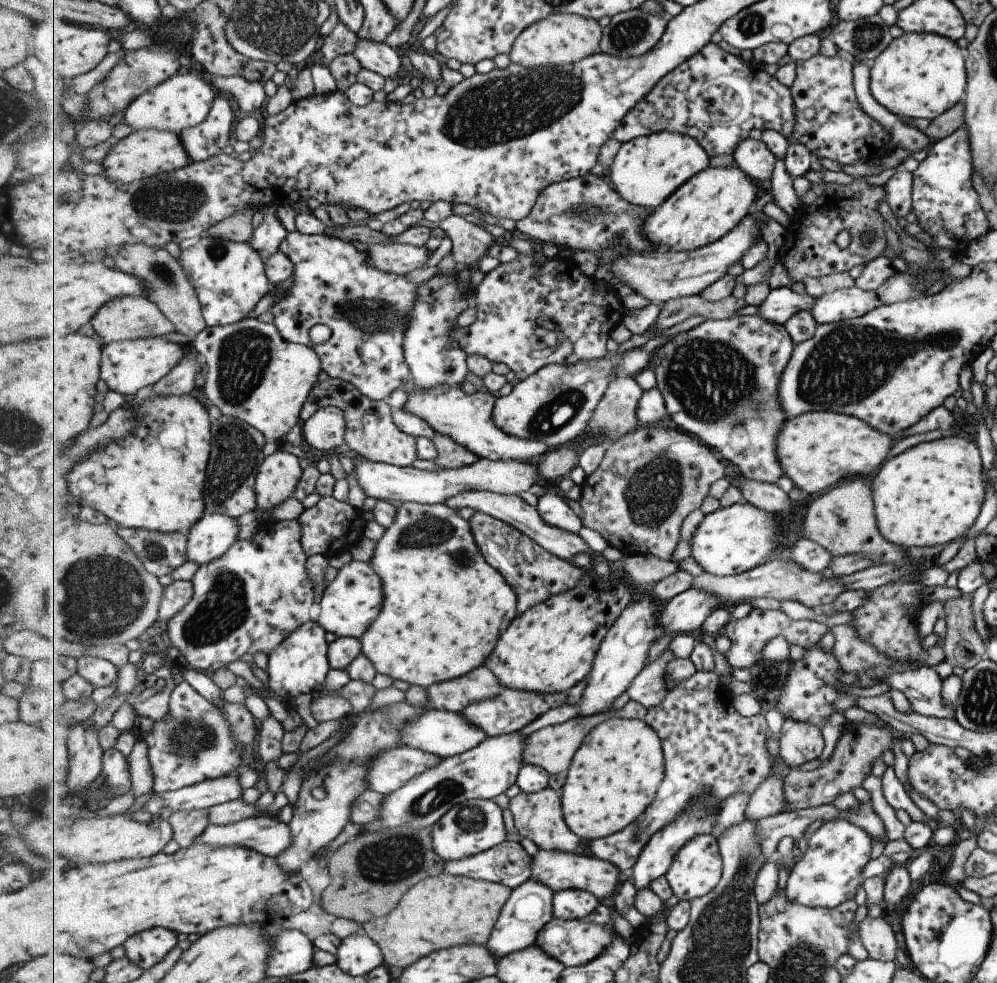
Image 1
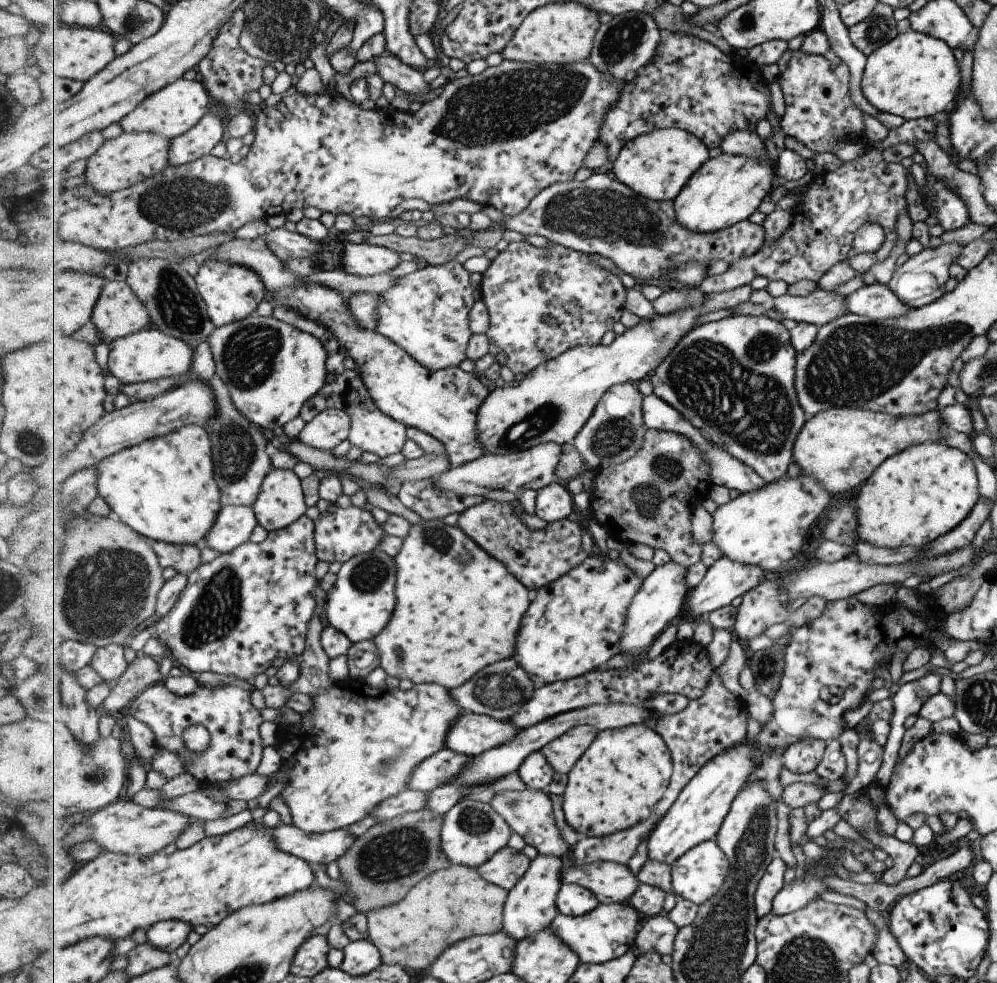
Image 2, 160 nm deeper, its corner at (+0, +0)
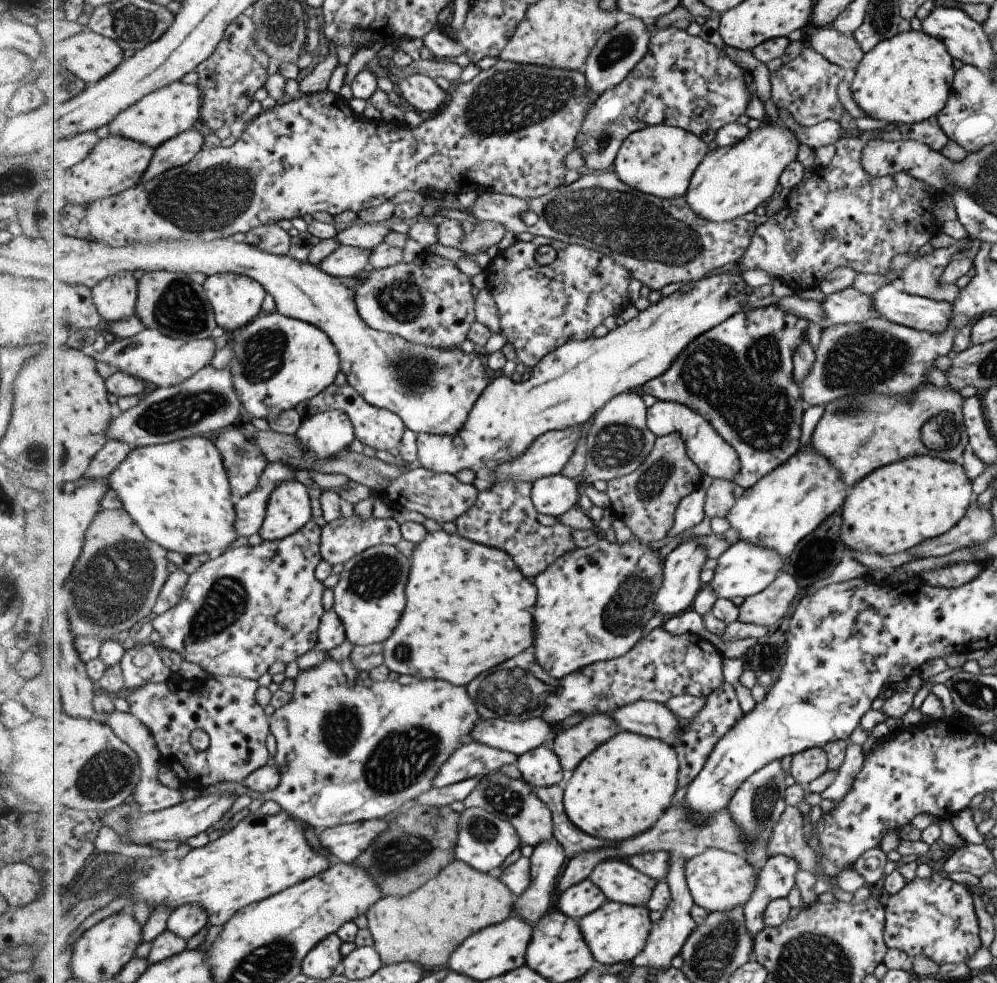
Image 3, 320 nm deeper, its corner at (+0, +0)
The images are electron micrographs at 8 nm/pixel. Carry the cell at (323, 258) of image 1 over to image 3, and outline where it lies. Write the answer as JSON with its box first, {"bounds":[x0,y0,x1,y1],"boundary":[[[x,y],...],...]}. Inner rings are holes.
{"bounds":[245,225,291,255],"boundary":[[[265,225],[250,230],[245,235],[245,242],[269,254],[284,255],[291,246],[291,236],[277,225]]]}

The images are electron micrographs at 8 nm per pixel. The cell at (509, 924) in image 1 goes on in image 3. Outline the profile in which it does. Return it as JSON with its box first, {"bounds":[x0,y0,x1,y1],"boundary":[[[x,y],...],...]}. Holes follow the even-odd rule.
{"bounds":[513,837,569,924],"boundary":[[[551,837],[533,848],[530,859],[533,884],[526,893],[516,897],[513,916],[522,916],[530,923],[536,924],[540,918],[551,912],[549,910],[551,910],[553,894],[557,894],[563,864],[569,858],[557,837]]]}

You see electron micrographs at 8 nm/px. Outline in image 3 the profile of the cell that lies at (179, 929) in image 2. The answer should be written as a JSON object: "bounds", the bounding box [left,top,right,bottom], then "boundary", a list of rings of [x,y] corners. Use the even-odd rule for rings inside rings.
{"bounds":[167,904,208,940],"boundary":[[[186,904],[173,910],[167,920],[167,929],[181,935],[185,940],[193,938],[207,926],[208,912],[201,904]]]}

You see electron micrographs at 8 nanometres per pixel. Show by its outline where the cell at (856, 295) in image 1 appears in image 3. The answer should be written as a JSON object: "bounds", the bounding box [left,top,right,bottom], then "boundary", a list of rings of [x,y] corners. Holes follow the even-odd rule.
{"bounds":[870,283,951,335],"boundary":[[[889,283],[879,288],[870,297],[880,316],[896,325],[938,335],[943,333],[951,322],[950,303],[908,295],[896,284]]]}

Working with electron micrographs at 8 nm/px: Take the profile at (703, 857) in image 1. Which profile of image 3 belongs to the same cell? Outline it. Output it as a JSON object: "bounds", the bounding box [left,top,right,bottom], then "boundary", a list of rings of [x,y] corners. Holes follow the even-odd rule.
{"bounds":[686,848,760,913],"boundary":[[[716,848],[707,849],[705,853],[692,859],[688,858],[686,875],[694,901],[710,913],[744,907],[754,896],[760,881],[758,872],[744,855]]]}

